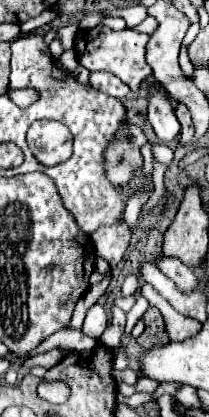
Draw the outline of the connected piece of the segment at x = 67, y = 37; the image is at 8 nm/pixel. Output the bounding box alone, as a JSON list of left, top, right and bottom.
[44,26,78,48]

